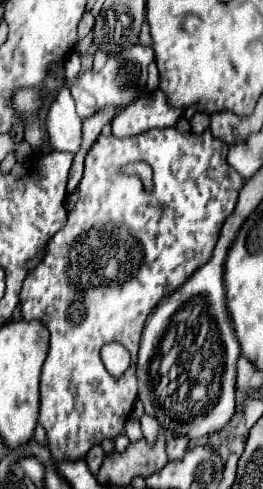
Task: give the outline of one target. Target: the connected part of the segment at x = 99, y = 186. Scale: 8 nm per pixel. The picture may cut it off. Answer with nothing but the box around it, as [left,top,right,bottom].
[19,128,245,460]

